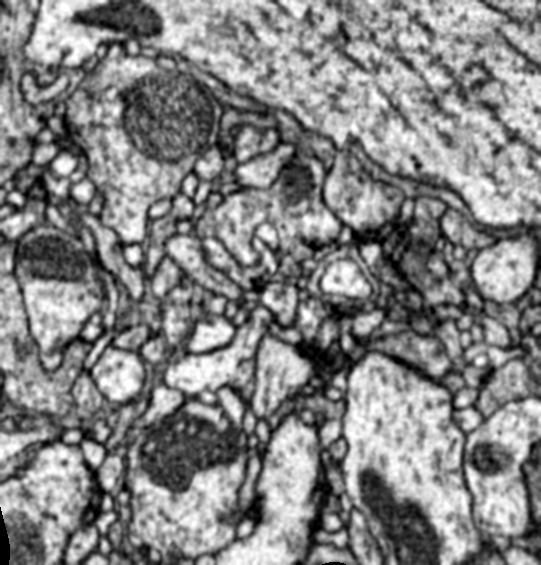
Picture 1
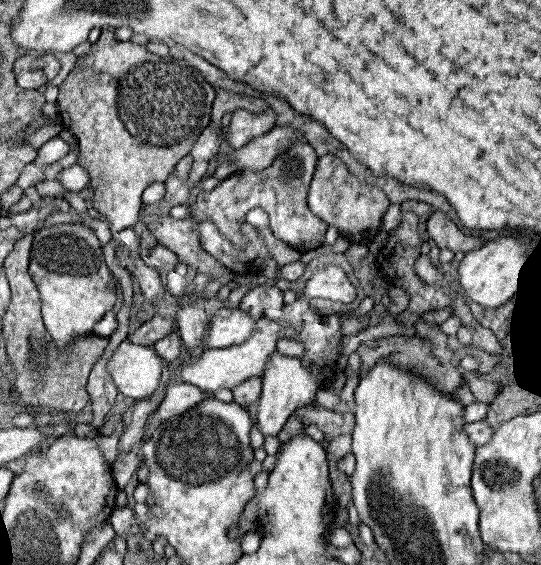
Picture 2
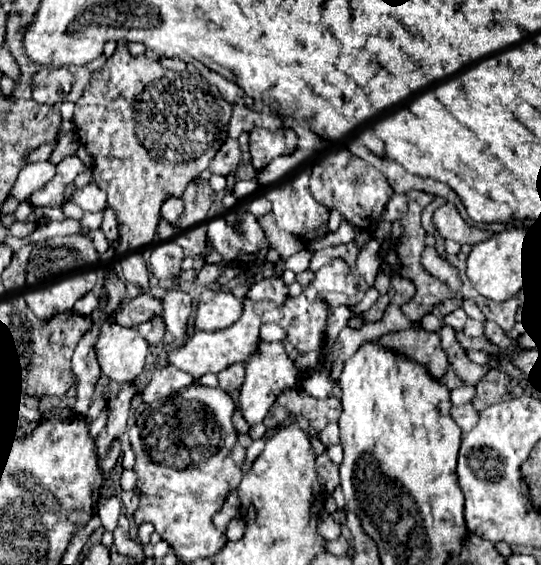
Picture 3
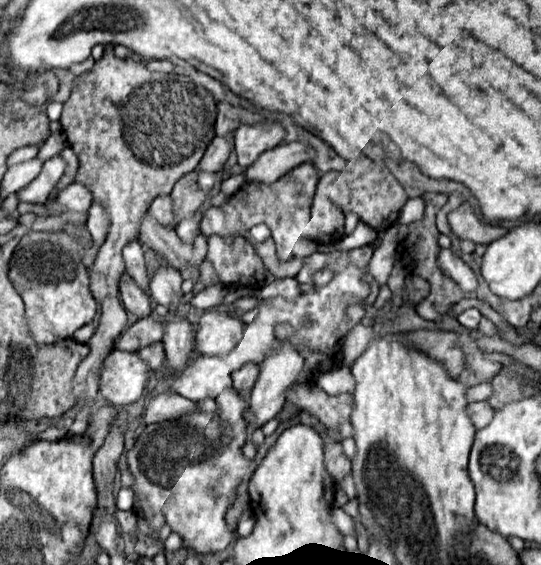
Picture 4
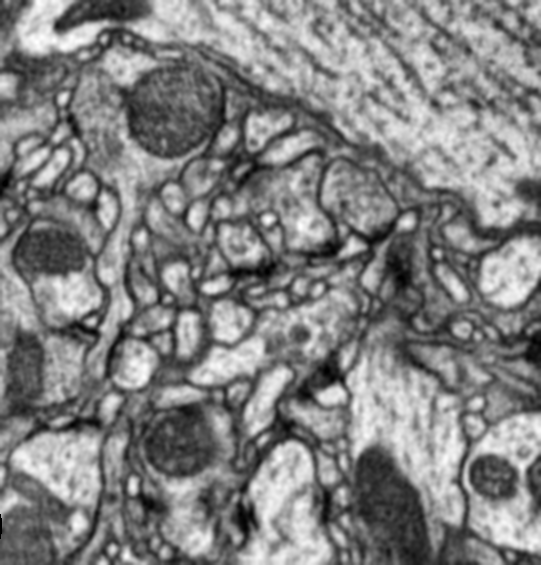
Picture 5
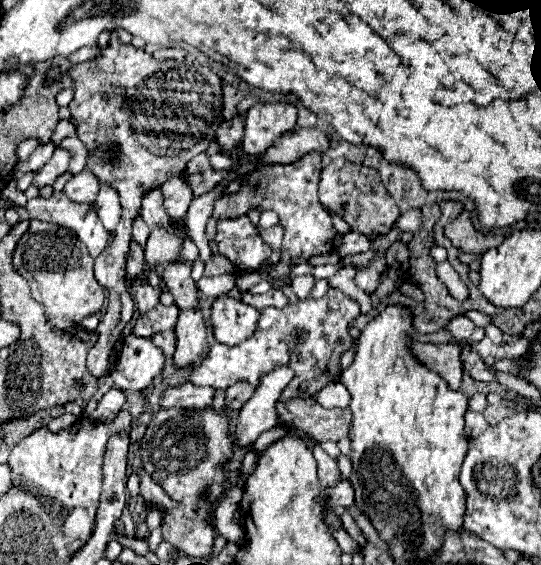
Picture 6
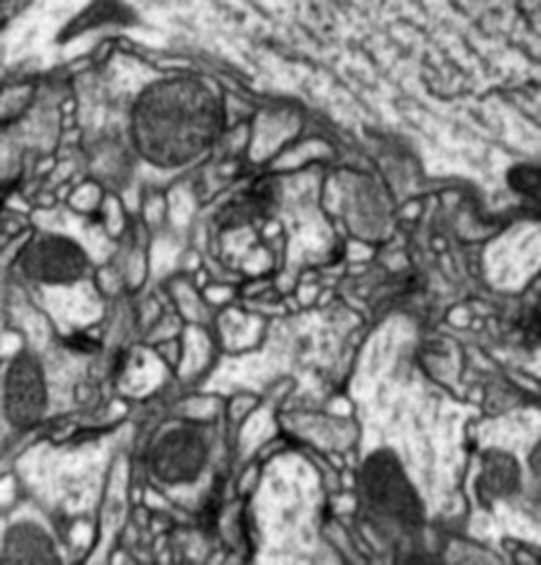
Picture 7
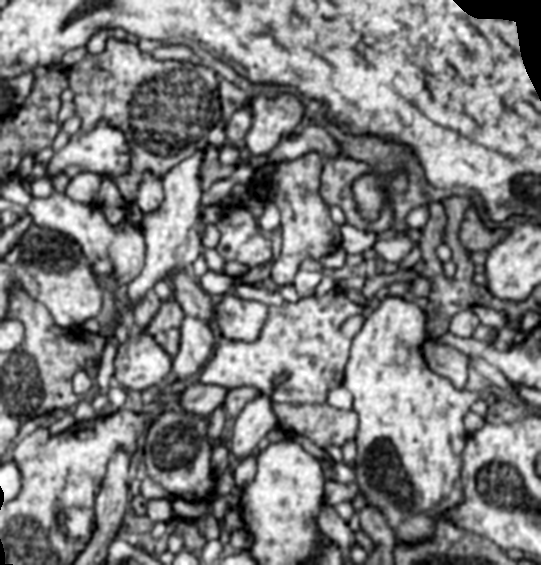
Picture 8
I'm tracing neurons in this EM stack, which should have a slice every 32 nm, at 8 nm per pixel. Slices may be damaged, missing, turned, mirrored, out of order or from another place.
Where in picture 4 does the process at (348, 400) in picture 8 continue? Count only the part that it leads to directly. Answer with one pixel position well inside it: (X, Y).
(341, 381)

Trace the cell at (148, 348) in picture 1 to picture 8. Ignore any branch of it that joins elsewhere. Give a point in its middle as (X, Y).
(169, 340)

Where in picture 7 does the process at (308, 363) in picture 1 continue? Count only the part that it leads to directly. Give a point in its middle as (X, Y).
(260, 427)

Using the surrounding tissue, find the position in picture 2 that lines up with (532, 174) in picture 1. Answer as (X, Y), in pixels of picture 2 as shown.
(517, 178)

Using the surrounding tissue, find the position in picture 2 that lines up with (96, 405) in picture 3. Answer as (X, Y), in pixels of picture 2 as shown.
(112, 420)

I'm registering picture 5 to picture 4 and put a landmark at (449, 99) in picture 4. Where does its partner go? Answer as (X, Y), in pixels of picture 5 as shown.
(441, 111)

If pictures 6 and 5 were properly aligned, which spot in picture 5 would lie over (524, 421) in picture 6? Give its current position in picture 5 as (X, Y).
(524, 421)

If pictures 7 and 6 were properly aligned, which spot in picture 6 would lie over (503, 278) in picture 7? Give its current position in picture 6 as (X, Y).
(506, 288)

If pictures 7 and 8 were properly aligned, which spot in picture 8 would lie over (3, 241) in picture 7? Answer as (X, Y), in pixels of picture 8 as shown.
(0, 231)

